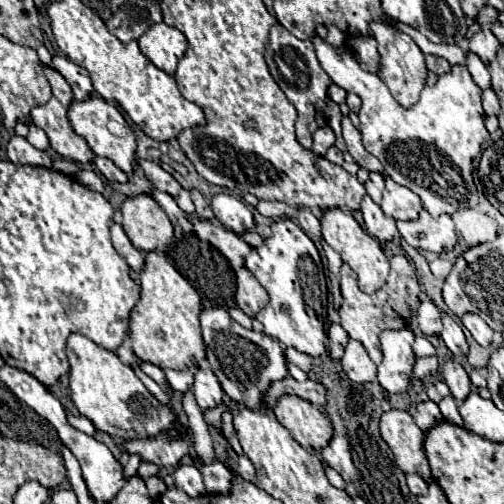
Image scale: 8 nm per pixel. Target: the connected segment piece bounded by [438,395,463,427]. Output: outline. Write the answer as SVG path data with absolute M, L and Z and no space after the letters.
M451 395L445 397L443 401L440 401L438 406L445 421L449 421L449 423L453 423L453 425L459 425L459 427L463 425L463 419L459 417L457 405L455 405L455 401L451 399Z

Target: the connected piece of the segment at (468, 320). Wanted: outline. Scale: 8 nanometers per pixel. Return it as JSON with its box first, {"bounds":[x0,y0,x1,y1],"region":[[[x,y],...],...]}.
{"bounds":[461,313,493,347],"region":[[[465,313],[461,317],[461,323],[471,331],[471,335],[475,337],[475,341],[481,345],[481,347],[489,347],[491,345],[491,339],[493,339],[493,329],[475,313]]]}

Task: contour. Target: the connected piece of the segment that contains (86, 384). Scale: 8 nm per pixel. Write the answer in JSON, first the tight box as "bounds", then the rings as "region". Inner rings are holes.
{"bounds":[67,333,179,439],"region":[[[75,333],[69,337],[67,357],[71,363],[71,399],[79,413],[87,417],[99,431],[109,433],[113,439],[149,439],[179,427],[179,419],[173,409],[159,403],[139,381],[133,369],[123,365],[115,353],[101,349],[91,339]]]}

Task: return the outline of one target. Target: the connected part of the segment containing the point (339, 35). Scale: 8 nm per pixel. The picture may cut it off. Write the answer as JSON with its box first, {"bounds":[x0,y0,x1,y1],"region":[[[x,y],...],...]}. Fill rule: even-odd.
{"bounds":[325,25,345,47],"region":[[[331,25],[328,27],[328,34],[325,40],[331,46],[339,47],[344,44],[345,35],[343,35],[343,32],[339,28],[335,27],[334,25]]]}

